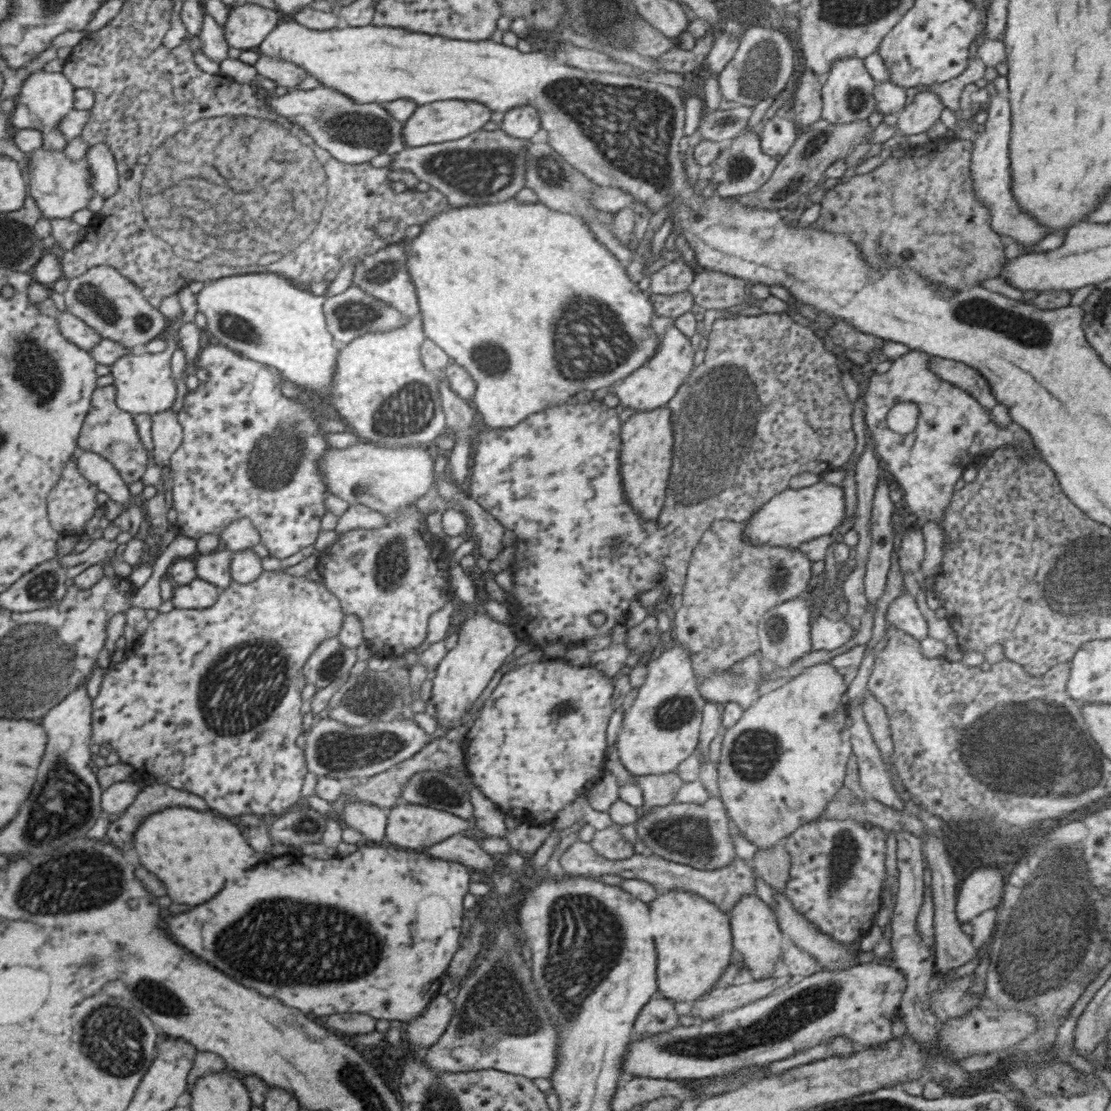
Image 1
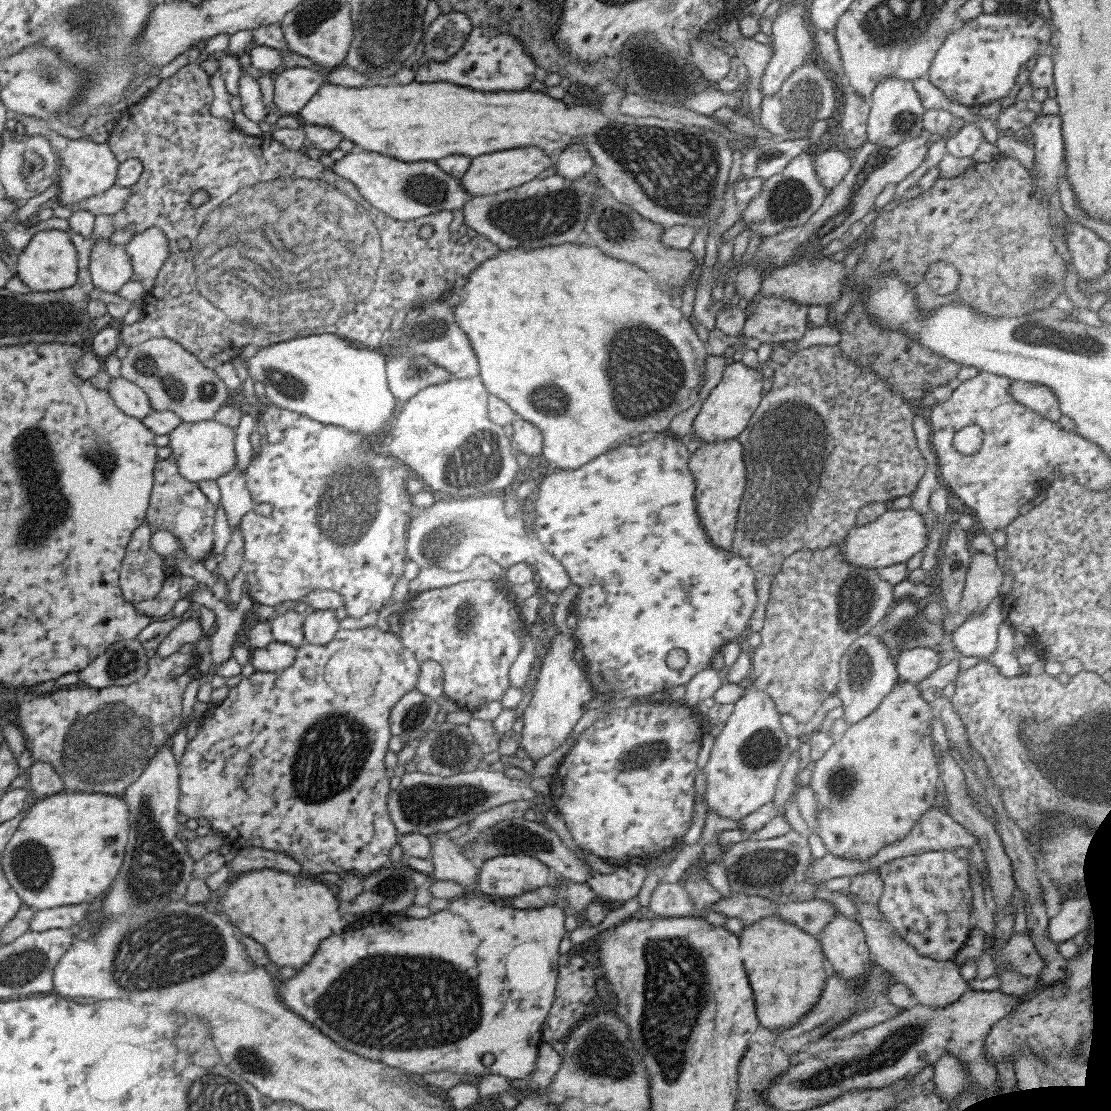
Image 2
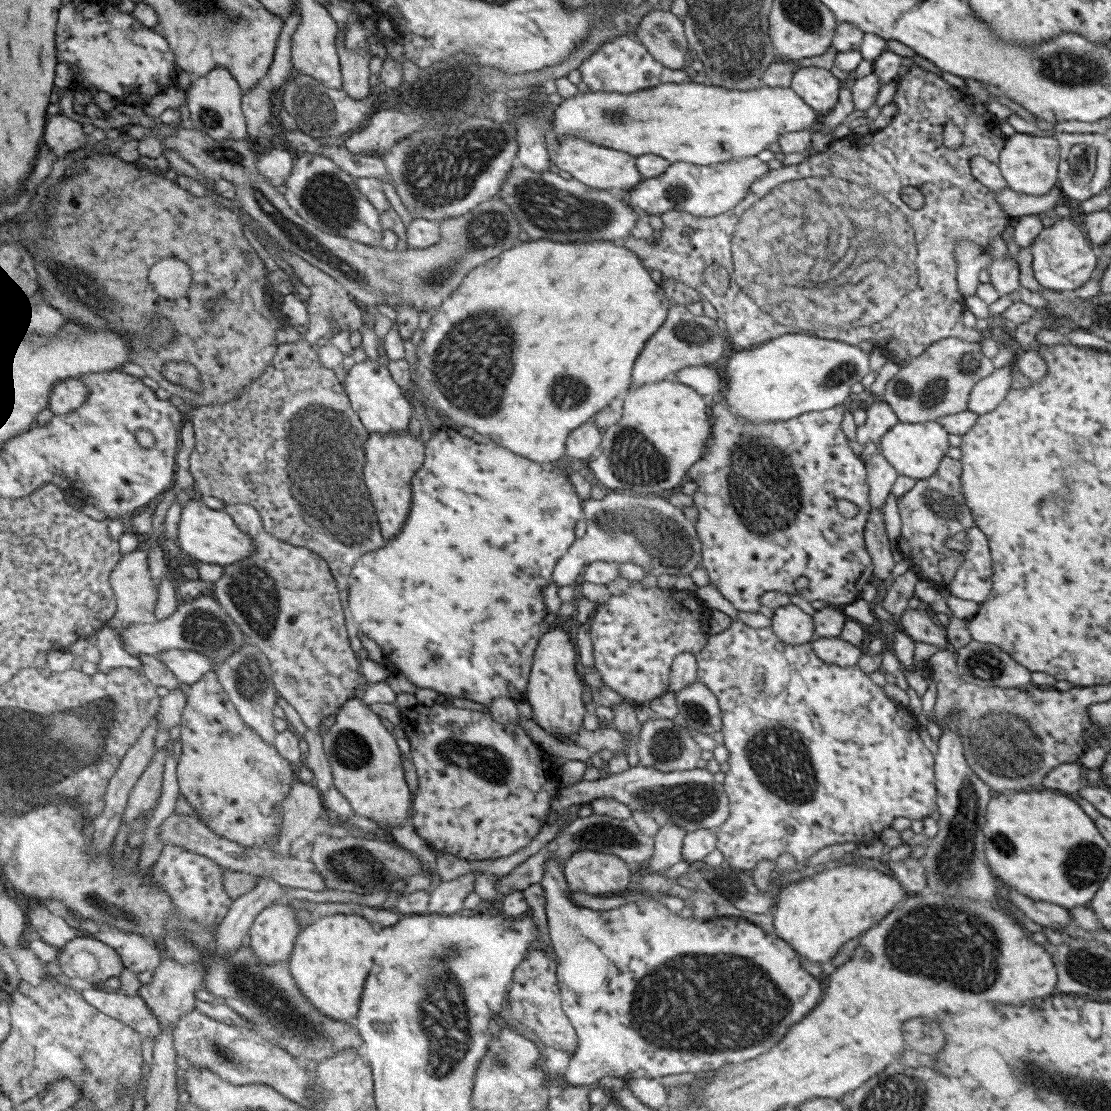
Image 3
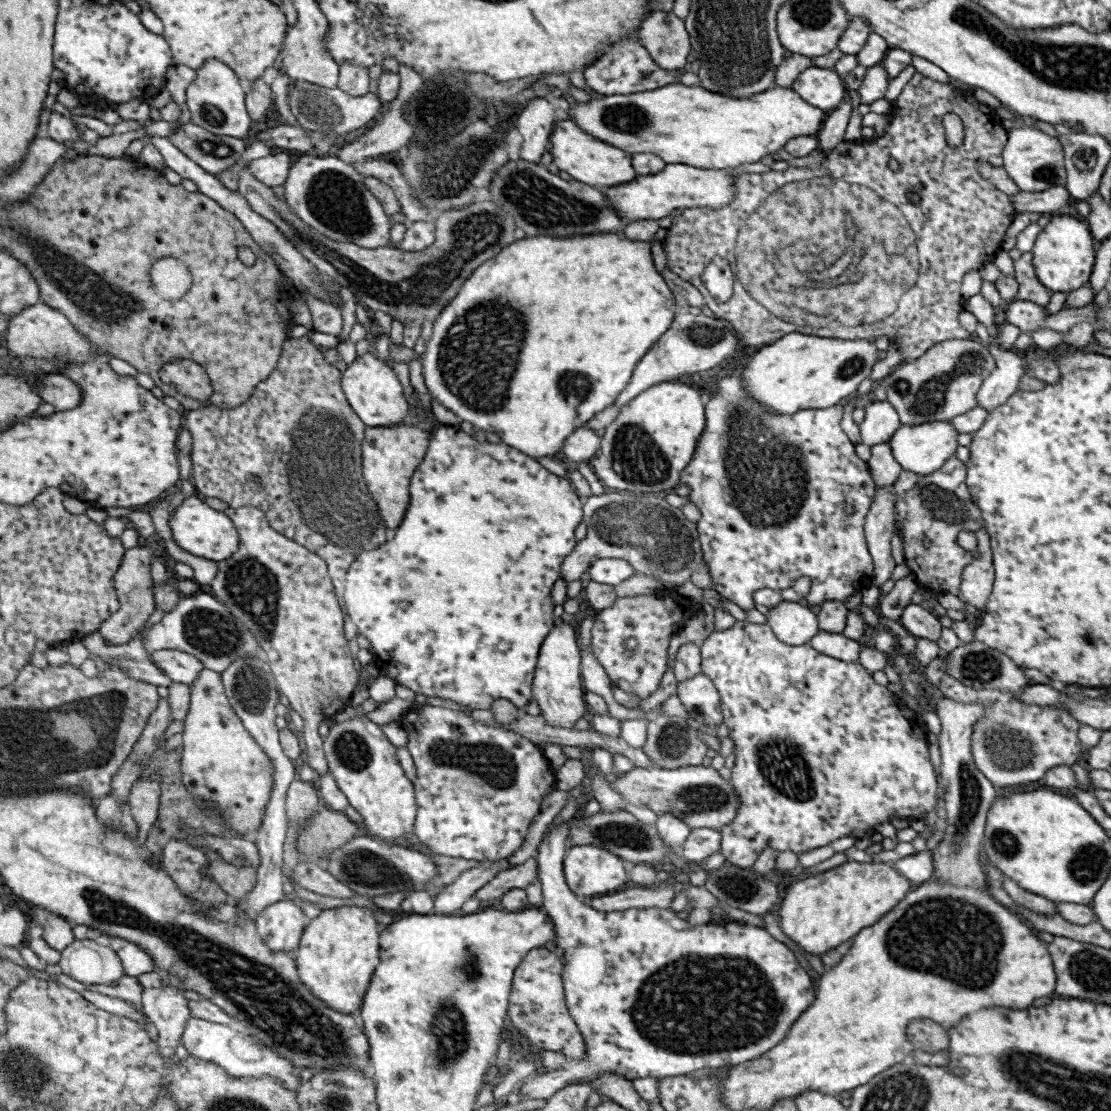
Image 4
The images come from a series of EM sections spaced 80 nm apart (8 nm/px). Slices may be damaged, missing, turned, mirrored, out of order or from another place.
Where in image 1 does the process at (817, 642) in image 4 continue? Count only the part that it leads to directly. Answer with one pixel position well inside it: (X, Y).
(200, 595)

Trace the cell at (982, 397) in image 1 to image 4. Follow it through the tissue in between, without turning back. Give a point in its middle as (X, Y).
(60, 391)

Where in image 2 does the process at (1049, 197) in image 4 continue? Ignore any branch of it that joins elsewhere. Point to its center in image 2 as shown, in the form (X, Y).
(109, 203)

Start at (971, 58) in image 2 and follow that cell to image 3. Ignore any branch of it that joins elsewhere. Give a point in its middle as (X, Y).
(108, 49)

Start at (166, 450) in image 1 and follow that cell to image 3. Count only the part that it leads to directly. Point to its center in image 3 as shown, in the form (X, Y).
(881, 477)

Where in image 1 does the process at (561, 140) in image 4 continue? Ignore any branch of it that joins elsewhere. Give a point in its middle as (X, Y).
(450, 121)

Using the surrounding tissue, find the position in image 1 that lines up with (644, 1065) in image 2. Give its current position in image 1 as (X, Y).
(539, 1021)

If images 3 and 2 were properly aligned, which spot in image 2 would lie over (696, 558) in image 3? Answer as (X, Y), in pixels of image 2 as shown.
(414, 558)

